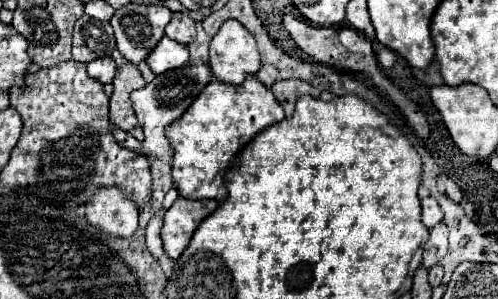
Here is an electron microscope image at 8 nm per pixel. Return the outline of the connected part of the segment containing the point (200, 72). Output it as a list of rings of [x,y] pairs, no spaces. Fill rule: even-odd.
[[[189,63],[177,71],[167,71],[161,75],[163,81],[157,83],[147,83],[143,89],[137,89],[131,93],[131,103],[137,115],[137,121],[145,133],[143,139],[143,151],[149,159],[159,159],[159,161],[171,161],[173,159],[173,149],[165,137],[165,127],[169,127],[175,119],[179,119],[185,109],[193,103],[193,99],[201,93],[201,89],[209,83],[211,79],[211,69],[207,63]]]

